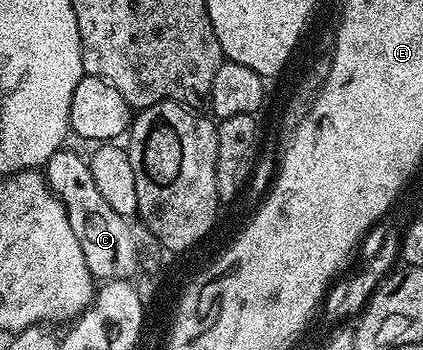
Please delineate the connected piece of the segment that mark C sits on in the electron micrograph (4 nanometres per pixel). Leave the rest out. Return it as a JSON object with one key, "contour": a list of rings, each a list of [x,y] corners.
{"contour":[[[69,147],[57,149],[55,155],[43,166],[44,178],[48,181],[48,188],[52,190],[57,199],[66,207],[66,215],[70,219],[70,227],[74,230],[74,236],[78,238],[78,244],[82,246],[82,255],[86,255],[86,267],[90,267],[93,278],[105,281],[123,281],[131,278],[132,272],[137,272],[138,255],[134,255],[134,243],[130,239],[130,224],[106,199],[102,199],[102,191],[94,184],[94,175],[90,175],[90,167],[87,160],[79,157],[74,150]]]}

